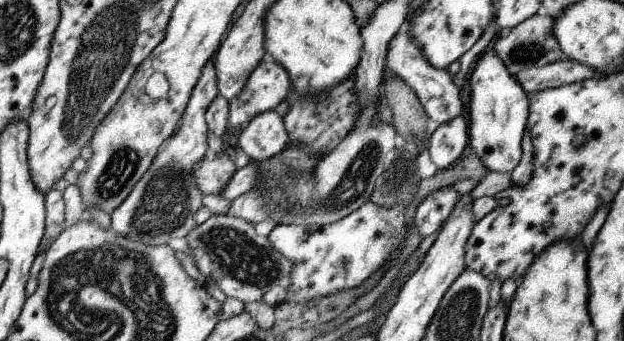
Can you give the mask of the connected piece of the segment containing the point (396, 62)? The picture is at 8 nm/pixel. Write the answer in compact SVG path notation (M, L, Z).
M404 27L388 44L386 66L388 70L401 77L415 91L416 97L433 126L449 123L451 119L462 114L463 105L459 87L453 83L453 79L447 70L436 69L423 57L418 45L411 41L411 37L407 35L407 30Z

